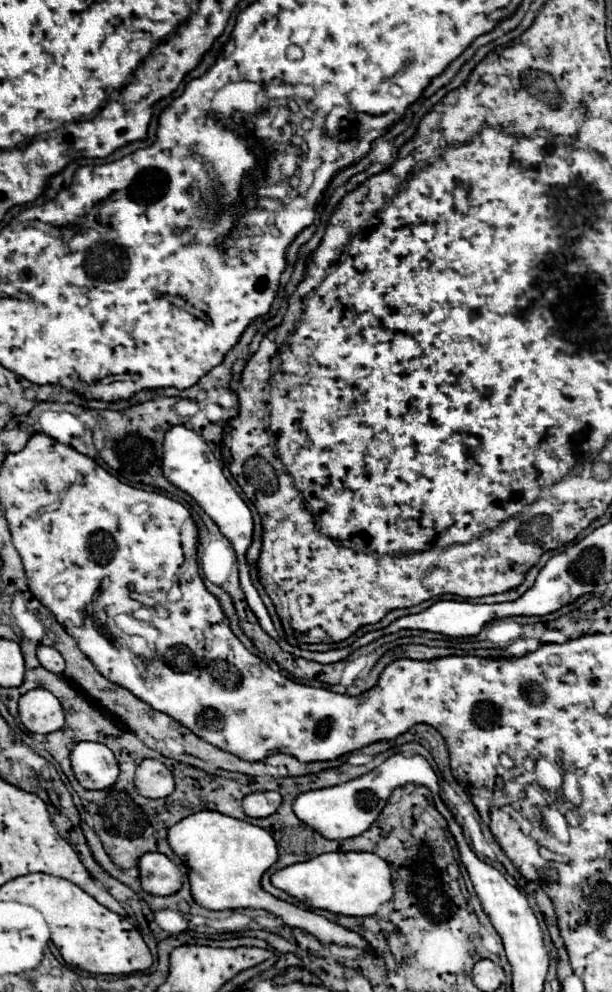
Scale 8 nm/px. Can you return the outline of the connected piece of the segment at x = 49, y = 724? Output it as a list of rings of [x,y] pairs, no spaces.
[[[34,688],[22,696],[18,714],[26,730],[36,734],[50,734],[64,726],[64,710],[58,698],[44,688]]]

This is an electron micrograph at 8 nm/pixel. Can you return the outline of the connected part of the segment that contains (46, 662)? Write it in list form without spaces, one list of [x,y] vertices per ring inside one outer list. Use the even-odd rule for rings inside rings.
[[[40,644],[38,650],[36,650],[36,656],[38,656],[38,662],[46,670],[50,670],[54,674],[62,674],[62,670],[64,670],[64,658],[60,656],[60,652],[56,648],[50,648],[50,646]]]

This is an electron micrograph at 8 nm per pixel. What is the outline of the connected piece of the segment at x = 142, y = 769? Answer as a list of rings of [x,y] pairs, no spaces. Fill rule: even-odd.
[[[144,760],[136,770],[136,788],[146,798],[166,798],[174,792],[172,772],[160,760]]]

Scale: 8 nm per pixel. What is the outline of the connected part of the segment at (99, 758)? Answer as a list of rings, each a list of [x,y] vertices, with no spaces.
[[[78,742],[70,752],[70,764],[80,786],[88,790],[110,788],[118,778],[118,762],[112,750],[100,742]]]

